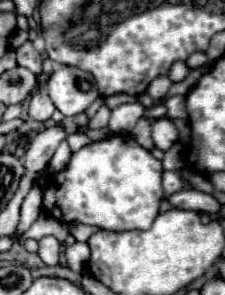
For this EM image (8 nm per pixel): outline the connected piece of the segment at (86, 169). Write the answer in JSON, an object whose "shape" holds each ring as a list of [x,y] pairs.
{"shape":[[[114,134],[106,140],[92,142],[72,154],[70,164],[60,174],[50,176],[44,192],[44,210],[62,222],[84,222],[90,226],[100,226],[102,230],[122,232],[122,230],[148,230],[160,212],[160,202],[164,198],[162,190],[162,162],[142,148],[130,134]]]}

